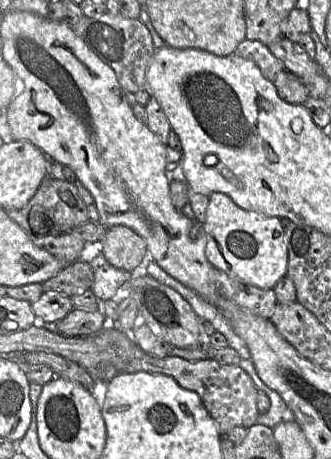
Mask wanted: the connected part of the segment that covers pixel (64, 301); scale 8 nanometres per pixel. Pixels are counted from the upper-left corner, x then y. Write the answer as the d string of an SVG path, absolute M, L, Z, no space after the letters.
M57 292L43 293L31 306L38 323L48 326L60 322L74 309L71 297Z

